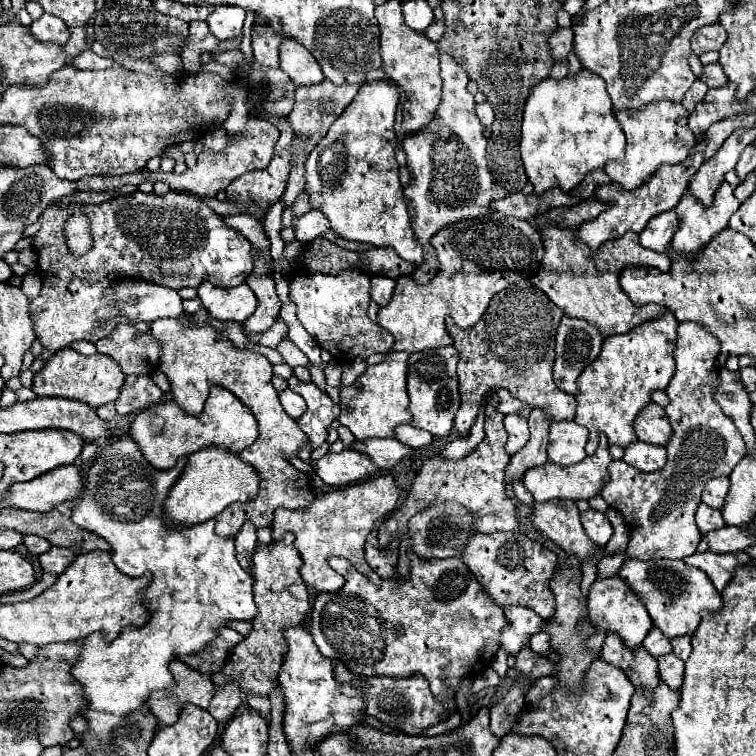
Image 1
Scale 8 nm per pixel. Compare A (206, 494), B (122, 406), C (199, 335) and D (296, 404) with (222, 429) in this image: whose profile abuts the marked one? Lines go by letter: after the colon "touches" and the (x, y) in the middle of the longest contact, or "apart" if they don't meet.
A: touches (214, 447)
B: touches (148, 406)
C: touches (236, 398)
D: apart

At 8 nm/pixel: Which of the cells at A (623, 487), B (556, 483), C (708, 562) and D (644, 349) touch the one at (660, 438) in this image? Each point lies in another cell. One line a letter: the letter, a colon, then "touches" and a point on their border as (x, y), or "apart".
A: touches (671, 426)
B: apart
C: apart
D: touches (636, 417)

